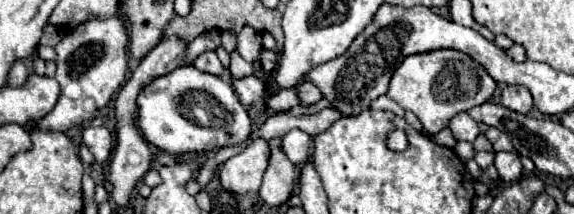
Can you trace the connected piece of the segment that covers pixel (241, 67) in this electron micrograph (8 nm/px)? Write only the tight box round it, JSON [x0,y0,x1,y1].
[231,52,253,78]

